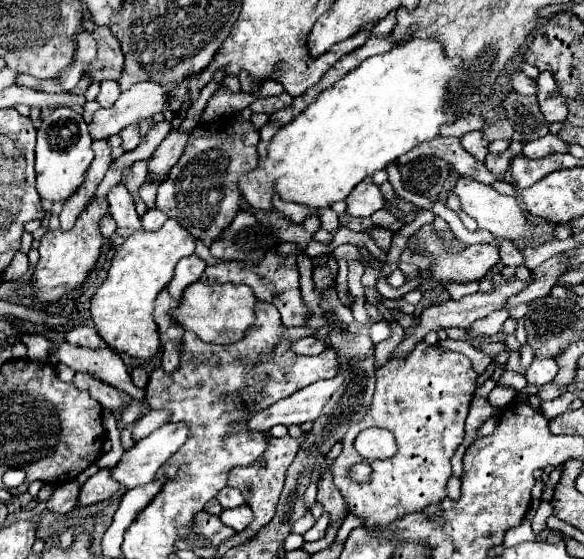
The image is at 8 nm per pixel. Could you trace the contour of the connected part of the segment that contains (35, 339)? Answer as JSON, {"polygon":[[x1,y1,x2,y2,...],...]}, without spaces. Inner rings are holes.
{"polygon":[[27,333,23,335,23,343,27,345,27,357,31,361,47,361,51,341,41,333]]}

